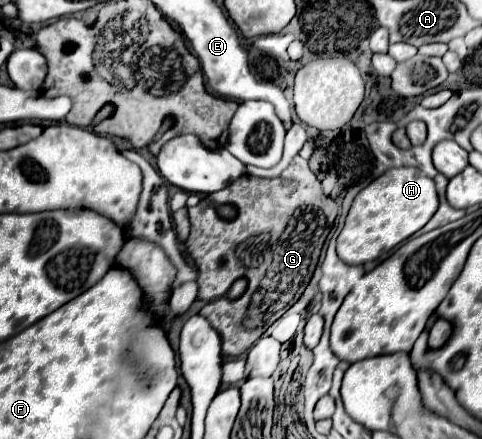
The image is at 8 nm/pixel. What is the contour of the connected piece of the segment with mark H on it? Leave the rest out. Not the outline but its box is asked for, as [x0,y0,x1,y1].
[336,166,438,264]

